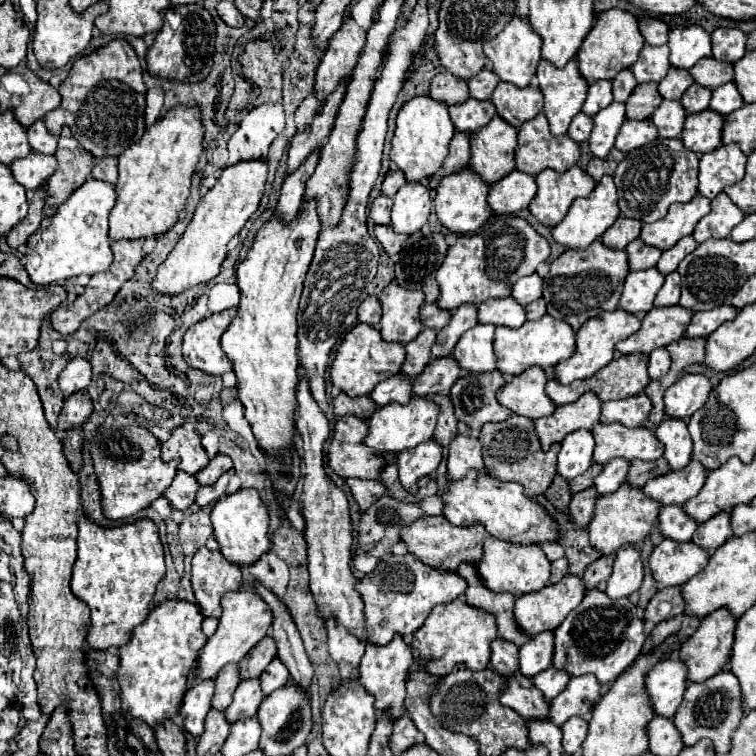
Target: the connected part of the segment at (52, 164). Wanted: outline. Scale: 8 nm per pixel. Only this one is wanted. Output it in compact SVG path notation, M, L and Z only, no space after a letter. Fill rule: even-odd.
M32 150L26 158L12 162L10 170L16 182L20 182L28 190L36 190L38 186L44 186L48 182L56 166L58 166L58 160L52 154L38 154Z

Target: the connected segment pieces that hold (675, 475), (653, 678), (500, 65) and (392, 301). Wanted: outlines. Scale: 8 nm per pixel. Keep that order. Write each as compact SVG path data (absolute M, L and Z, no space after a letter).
M692 458L682 470L648 480L644 492L660 504L684 504L700 492L706 482L706 474L706 468Z
M666 658L656 664L646 676L646 690L654 704L654 712L672 718L682 704L686 692L686 664L682 660Z
M514 16L496 38L492 38L484 44L484 54L488 56L492 70L500 76L500 80L514 82L516 86L522 88L522 86L532 84L534 70L542 58L542 54L540 54L542 44L540 42L542 42L542 38L538 38L534 34L534 28L530 26L528 16Z
M396 282L388 284L382 294L382 338L386 342L412 342L422 330L418 310L424 304L424 294L420 290L406 290Z

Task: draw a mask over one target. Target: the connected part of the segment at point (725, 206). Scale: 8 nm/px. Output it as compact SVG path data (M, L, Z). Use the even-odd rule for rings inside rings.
M722 192L712 200L710 214L704 216L702 222L698 222L692 236L698 244L702 244L710 238L728 238L730 230L734 226L738 226L744 220L744 216L746 214L742 210L738 210L738 206L734 206L730 196Z

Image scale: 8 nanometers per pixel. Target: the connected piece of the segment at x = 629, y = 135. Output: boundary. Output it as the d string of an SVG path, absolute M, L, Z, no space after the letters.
M626 120L616 136L616 148L622 152L630 152L634 148L640 148L648 142L654 142L654 138L658 138L658 128L648 120L642 122L634 122L634 120Z

